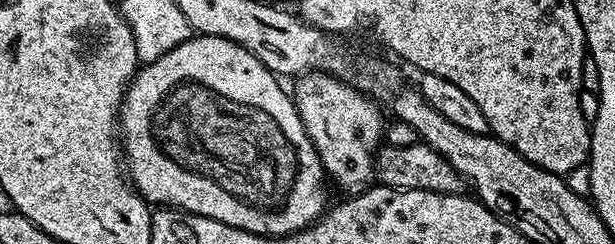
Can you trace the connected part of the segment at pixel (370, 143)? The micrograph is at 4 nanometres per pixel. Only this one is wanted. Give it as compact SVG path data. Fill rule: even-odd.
M305 73L294 85L295 110L321 159L324 174L330 180L332 177L347 195L372 188L377 177L377 154L385 137L384 110L380 102L330 73Z

